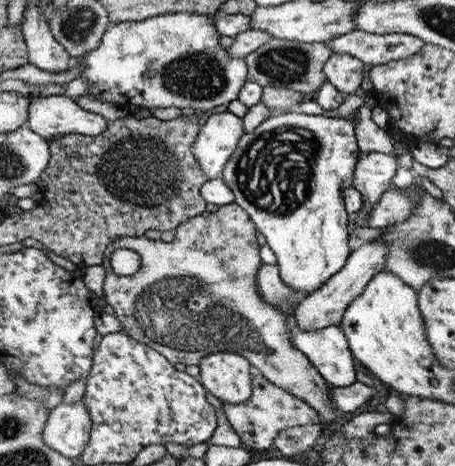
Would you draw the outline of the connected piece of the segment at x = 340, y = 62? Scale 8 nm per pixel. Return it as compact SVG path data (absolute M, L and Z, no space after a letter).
M332 53L323 72L326 80L346 96L358 93L362 86L362 68L364 63L348 53Z

